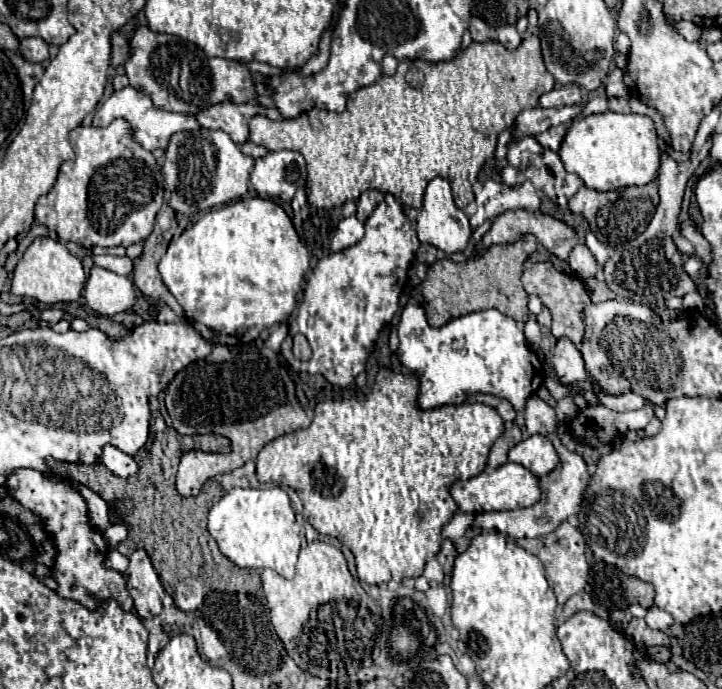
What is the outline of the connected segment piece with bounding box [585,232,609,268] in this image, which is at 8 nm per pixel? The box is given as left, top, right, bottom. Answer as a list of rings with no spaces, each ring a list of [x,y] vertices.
[[[587,232],[585,244],[587,244],[587,248],[591,250],[591,254],[593,254],[593,258],[595,258],[597,266],[599,266],[599,268],[603,268],[603,264],[605,264],[605,262],[607,262],[607,258],[609,258],[607,248],[605,248],[597,238],[595,238],[595,234],[593,234],[593,232]]]

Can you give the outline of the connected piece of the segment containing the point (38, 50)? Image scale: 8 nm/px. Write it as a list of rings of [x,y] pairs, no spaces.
[[[23,38],[21,54],[29,62],[45,62],[49,60],[49,44],[45,44],[41,38]]]

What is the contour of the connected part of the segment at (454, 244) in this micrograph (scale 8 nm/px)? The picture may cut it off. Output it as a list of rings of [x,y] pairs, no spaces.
[[[433,178],[425,188],[423,208],[417,214],[417,236],[419,236],[419,240],[433,244],[435,248],[439,248],[445,254],[453,254],[453,252],[463,252],[467,248],[471,234],[473,234],[473,230],[469,226],[469,218],[465,218],[463,210],[459,210],[455,206],[449,182],[443,178]]]

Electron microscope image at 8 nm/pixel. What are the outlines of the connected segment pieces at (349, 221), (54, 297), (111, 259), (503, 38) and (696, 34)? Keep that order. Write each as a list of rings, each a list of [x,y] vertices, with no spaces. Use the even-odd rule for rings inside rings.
[[[357,216],[343,218],[335,230],[335,236],[331,240],[331,250],[339,252],[353,244],[357,244],[363,238],[363,224],[357,220]]]
[[[35,238],[33,244],[23,254],[23,258],[19,260],[11,280],[11,294],[35,298],[43,304],[75,302],[81,298],[83,288],[85,288],[85,272],[81,260],[53,238]]]
[[[103,254],[103,256],[93,256],[93,262],[97,266],[101,266],[101,268],[105,268],[105,270],[115,272],[115,274],[129,276],[133,272],[133,262],[127,256],[119,258],[119,256],[107,256],[107,254]]]
[[[501,26],[501,28],[497,28],[497,40],[509,50],[515,50],[521,44],[521,36],[515,30],[515,26]]]
[[[677,22],[675,28],[689,42],[697,42],[701,38],[701,28],[697,24],[693,24],[693,22]]]

